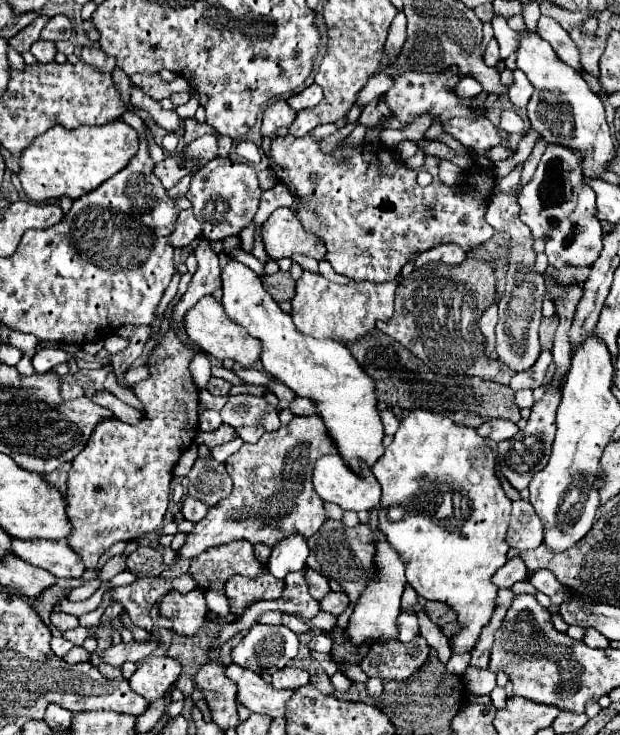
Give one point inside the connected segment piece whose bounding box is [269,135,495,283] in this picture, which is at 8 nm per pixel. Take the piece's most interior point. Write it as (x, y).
(373, 217)

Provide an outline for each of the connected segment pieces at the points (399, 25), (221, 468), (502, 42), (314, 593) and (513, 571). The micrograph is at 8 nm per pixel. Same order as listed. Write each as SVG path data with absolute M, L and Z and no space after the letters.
M399 11L391 23L391 29L389 29L389 37L387 37L387 43L385 43L385 49L389 53L389 57L393 57L393 53L399 53L403 43L405 43L405 13Z
M197 457L187 477L189 477L189 495L207 503L209 507L217 505L233 491L233 479L229 477L225 463L219 463L213 457L209 459Z
M495 15L491 23L493 23L493 29L495 29L495 39L499 41L499 47L501 47L501 59L507 59L507 57L513 53L515 45L517 45L515 33L513 33L513 29L507 25L505 17Z
M307 571L307 583L309 583L309 591L311 591L311 597L313 599L317 599L317 601L321 601L331 589L329 589L329 581L323 577L323 575L319 575L317 571Z
M511 559L499 571L495 571L495 575L491 577L491 583L497 589L509 589L513 583L523 581L525 577L527 577L525 563L521 559Z

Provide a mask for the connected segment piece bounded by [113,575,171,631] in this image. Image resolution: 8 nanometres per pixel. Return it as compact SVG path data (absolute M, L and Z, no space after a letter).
M163 575L159 577L139 577L135 583L127 587L115 587L113 589L113 601L119 601L125 611L129 613L129 619L133 625L141 629L151 629L151 617L149 609L159 601L161 595L171 591L171 581Z

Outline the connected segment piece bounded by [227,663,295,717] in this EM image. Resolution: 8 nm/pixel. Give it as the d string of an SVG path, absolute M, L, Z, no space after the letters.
M235 663L227 665L227 677L235 679L239 691L237 699L249 707L251 713L263 713L269 717L287 717L287 703L293 697L293 689L275 689L265 683L255 671L239 667Z

